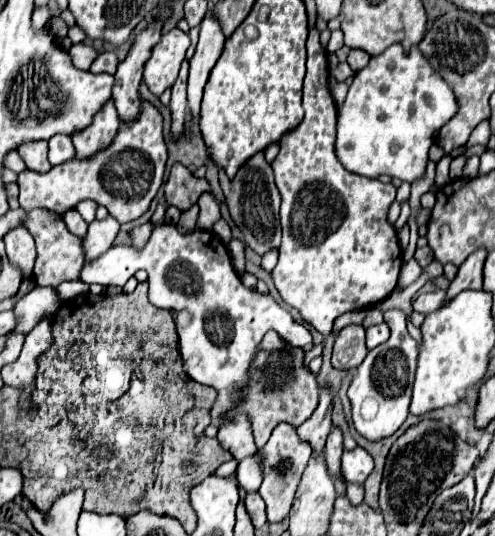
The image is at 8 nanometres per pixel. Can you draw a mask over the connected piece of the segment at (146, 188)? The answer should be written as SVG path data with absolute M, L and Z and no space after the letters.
M142 99L140 117L136 117L136 121L120 121L120 129L114 141L106 149L100 149L88 159L74 157L72 161L64 161L64 165L54 165L48 173L36 173L32 169L20 171L18 181L16 181L20 187L20 209L32 211L36 207L48 207L56 213L66 213L68 209L76 207L80 201L92 199L104 205L118 223L128 223L128 221L138 219L150 207L150 201L154 199L156 191L162 185L162 175L164 175L164 165L166 165L166 141L164 141L162 129L164 129L162 113L150 101Z

